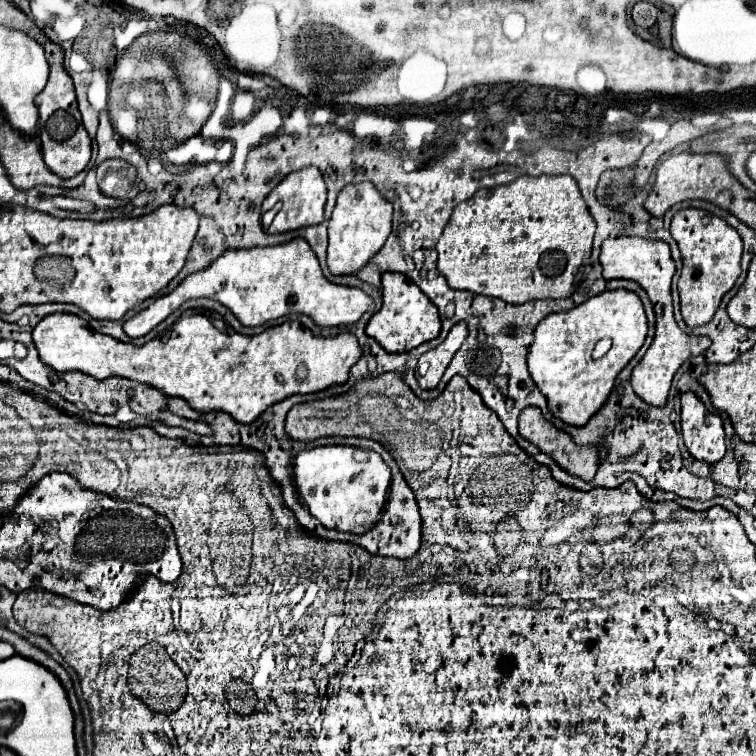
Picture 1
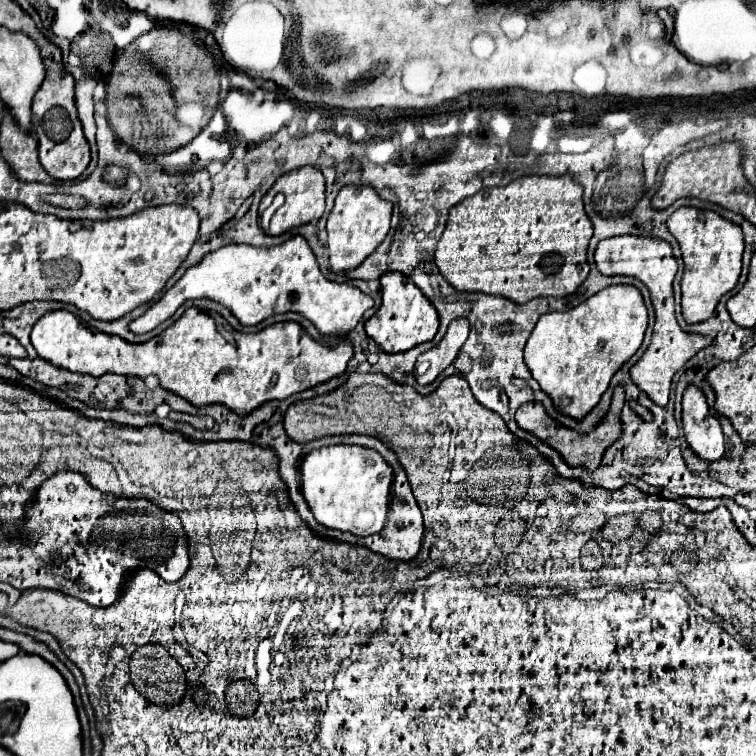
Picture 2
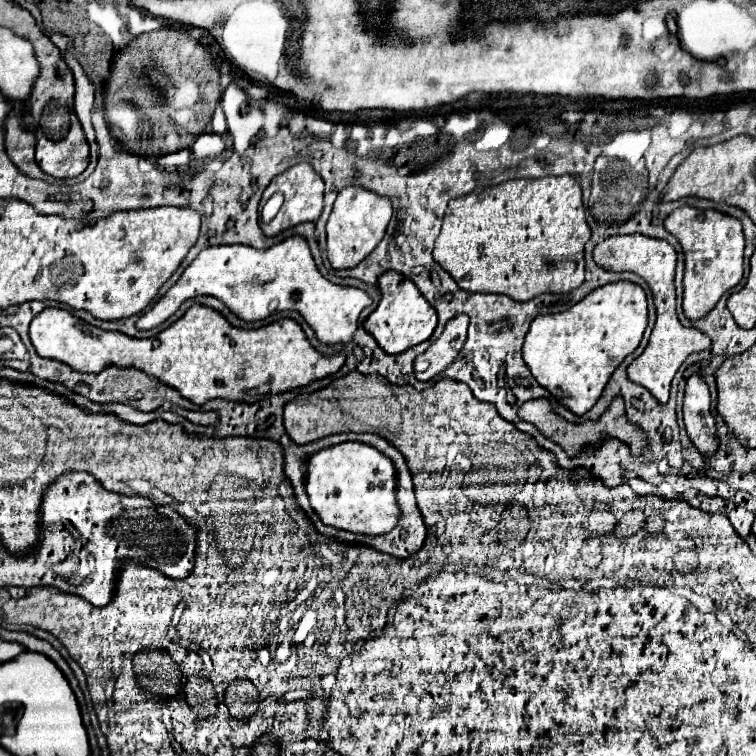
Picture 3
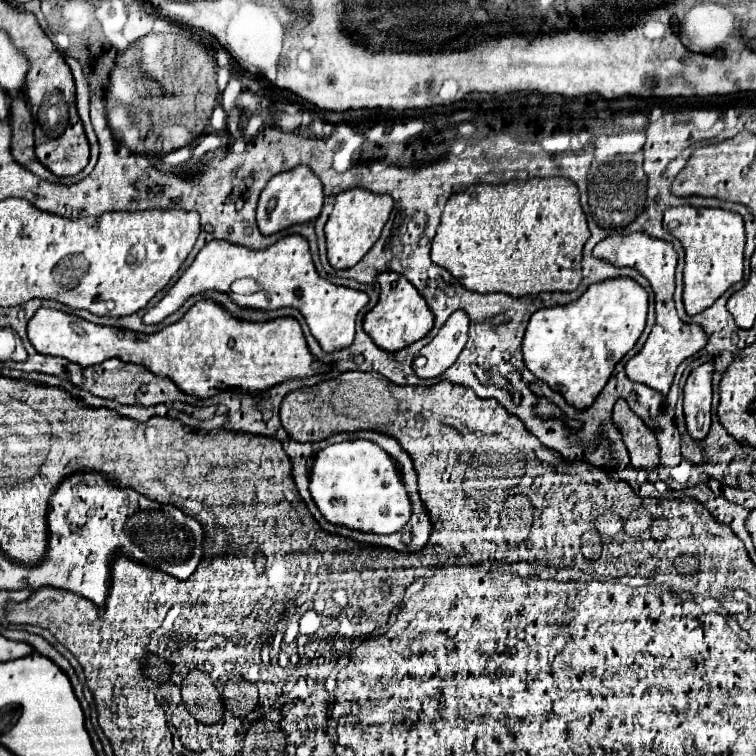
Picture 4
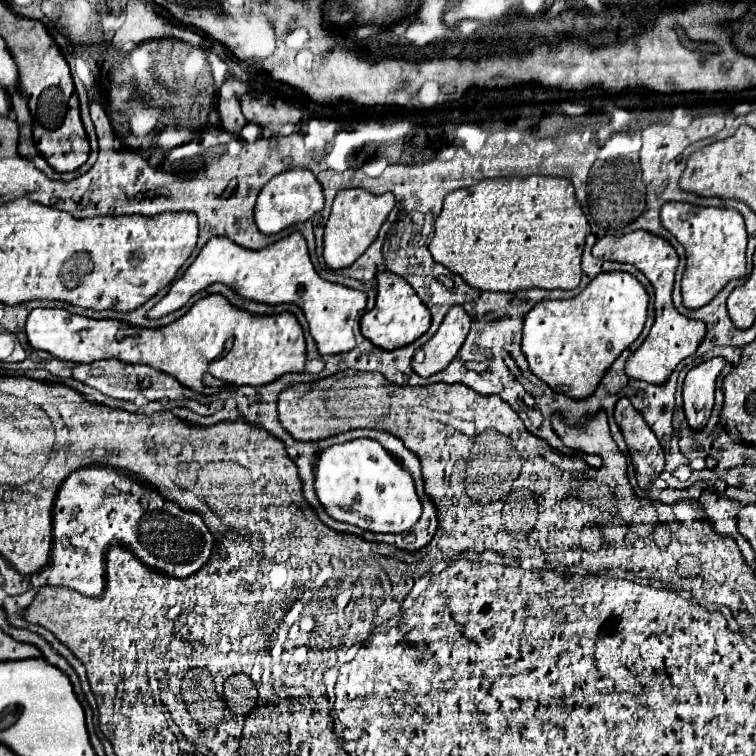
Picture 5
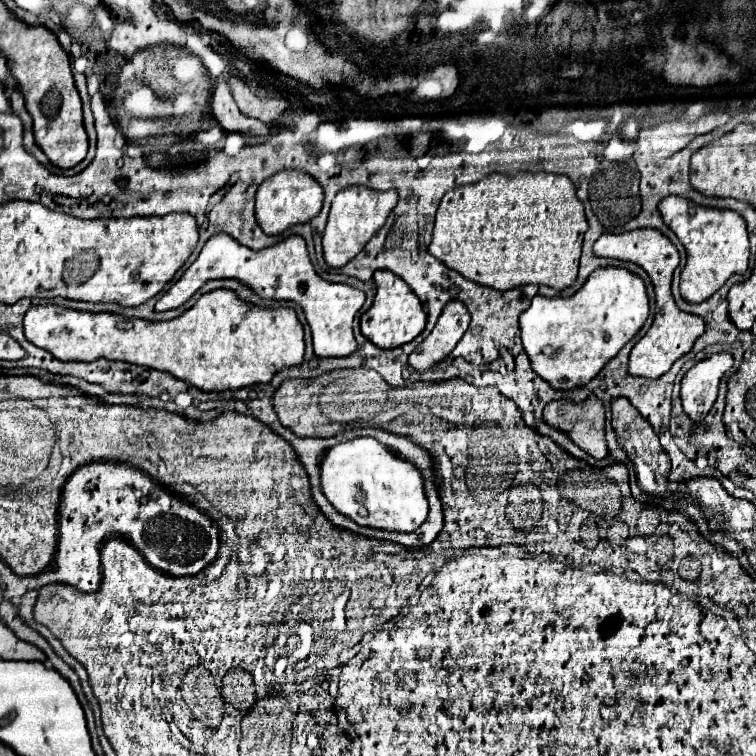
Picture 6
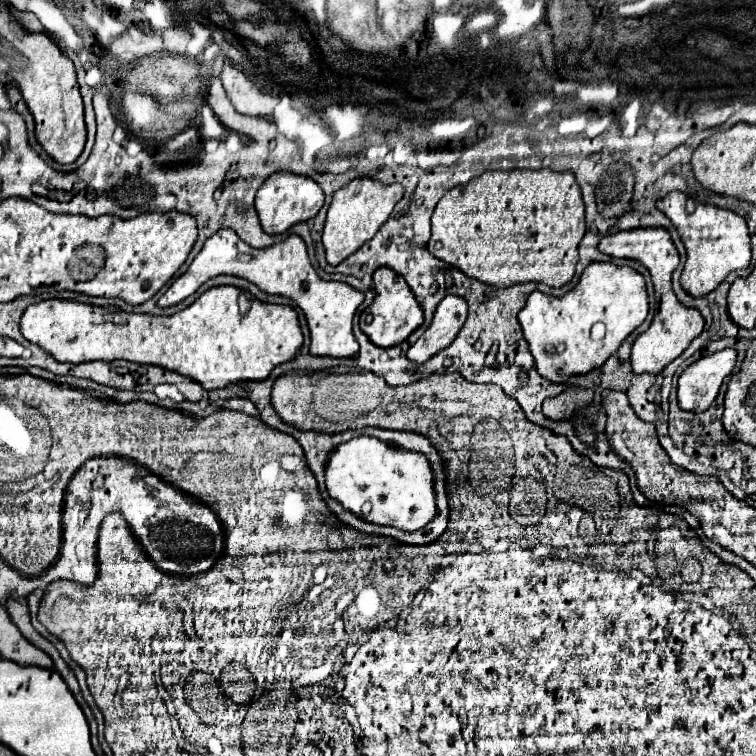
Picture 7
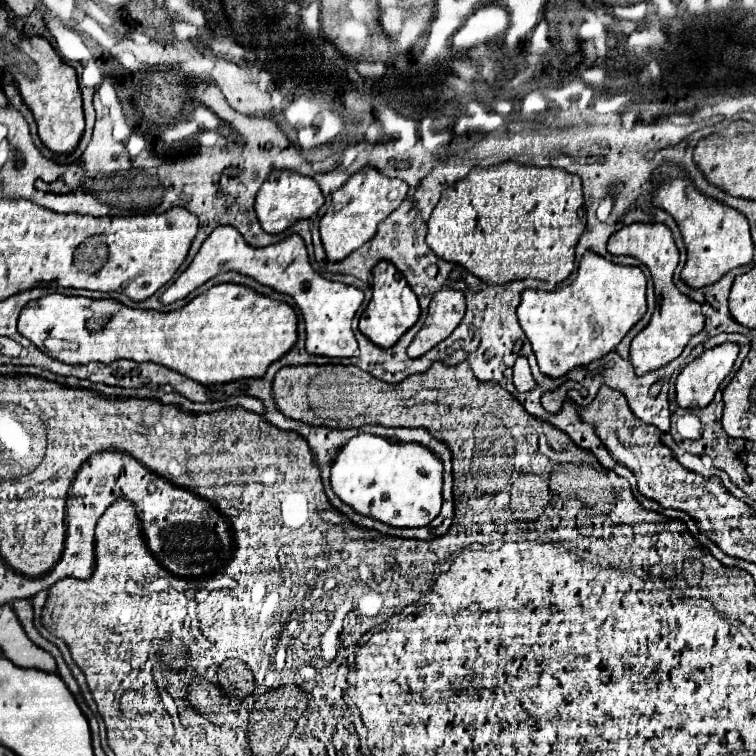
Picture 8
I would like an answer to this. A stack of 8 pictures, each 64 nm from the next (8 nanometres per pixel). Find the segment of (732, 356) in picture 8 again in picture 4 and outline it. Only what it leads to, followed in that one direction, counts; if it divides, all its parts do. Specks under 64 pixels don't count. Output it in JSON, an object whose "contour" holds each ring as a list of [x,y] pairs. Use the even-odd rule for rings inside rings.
{"contour":[[[714,362],[694,368],[684,386],[683,411],[692,438],[702,440],[711,425]]]}

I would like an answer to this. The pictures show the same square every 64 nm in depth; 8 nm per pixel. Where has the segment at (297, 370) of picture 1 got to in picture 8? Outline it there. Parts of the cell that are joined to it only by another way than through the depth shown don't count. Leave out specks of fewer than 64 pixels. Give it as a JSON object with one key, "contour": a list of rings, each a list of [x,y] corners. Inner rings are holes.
{"contour":[[[218,284],[190,300],[184,308],[172,312],[140,310],[124,306],[118,300],[94,300],[82,296],[48,294],[38,300],[30,300],[18,318],[18,332],[36,344],[46,356],[66,364],[88,364],[126,358],[134,362],[156,362],[186,378],[192,378],[204,386],[226,384],[242,378],[260,378],[268,366],[278,360],[296,342],[296,314],[284,304],[276,302],[256,290],[242,284]]]}

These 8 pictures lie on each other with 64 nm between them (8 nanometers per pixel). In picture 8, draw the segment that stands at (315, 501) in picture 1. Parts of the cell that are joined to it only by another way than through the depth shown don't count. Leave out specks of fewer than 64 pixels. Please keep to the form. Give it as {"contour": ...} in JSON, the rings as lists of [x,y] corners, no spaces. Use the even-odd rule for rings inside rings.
{"contour":[[[374,434],[354,436],[332,464],[332,490],[356,512],[390,526],[428,526],[442,508],[442,460],[418,442],[390,442]]]}

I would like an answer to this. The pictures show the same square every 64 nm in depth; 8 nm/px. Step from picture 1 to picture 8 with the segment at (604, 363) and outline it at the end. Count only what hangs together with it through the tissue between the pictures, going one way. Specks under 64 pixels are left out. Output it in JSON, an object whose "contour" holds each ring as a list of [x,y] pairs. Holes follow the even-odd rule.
{"contour":[[[588,250],[582,260],[576,278],[554,292],[546,290],[524,290],[520,306],[516,310],[522,330],[526,332],[532,350],[538,358],[538,366],[546,376],[560,378],[574,366],[586,366],[592,360],[602,358],[610,350],[618,346],[618,342],[626,336],[626,332],[644,316],[646,312],[646,276],[638,266],[618,266],[600,254]]]}

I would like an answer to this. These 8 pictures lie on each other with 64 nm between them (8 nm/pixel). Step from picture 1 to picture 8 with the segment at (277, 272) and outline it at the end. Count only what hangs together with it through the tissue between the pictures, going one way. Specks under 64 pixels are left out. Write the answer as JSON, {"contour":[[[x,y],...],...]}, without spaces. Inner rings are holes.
{"contour":[[[218,226],[202,244],[190,266],[172,282],[166,292],[160,296],[164,304],[176,302],[186,298],[192,290],[196,290],[200,284],[206,280],[214,278],[216,274],[222,272],[240,272],[246,276],[256,278],[260,284],[266,284],[282,294],[290,294],[294,302],[298,304],[304,324],[306,324],[306,350],[310,354],[320,354],[320,356],[336,356],[336,358],[346,358],[354,356],[358,350],[358,342],[352,332],[352,316],[356,314],[358,306],[364,300],[364,294],[356,286],[348,286],[342,282],[332,282],[316,274],[308,262],[308,252],[304,246],[304,240],[298,234],[288,236],[286,240],[256,248],[250,246],[244,236],[232,226]]]}

